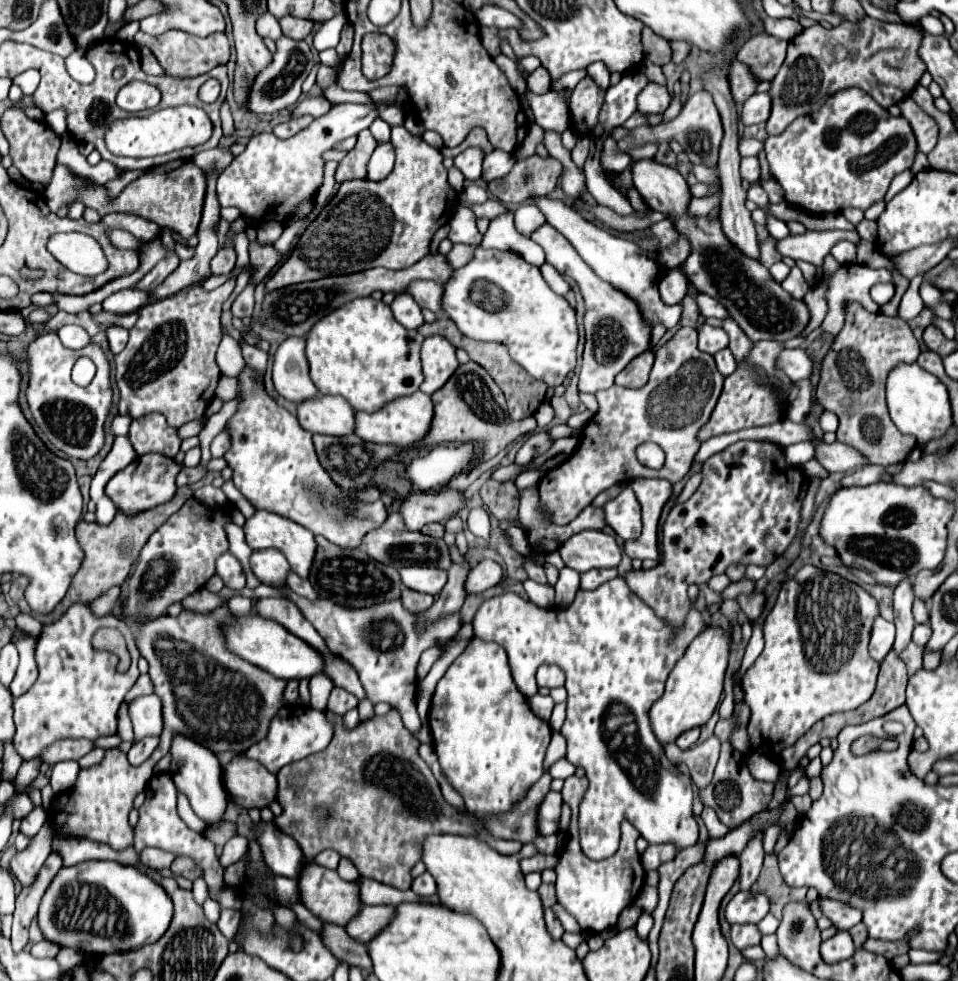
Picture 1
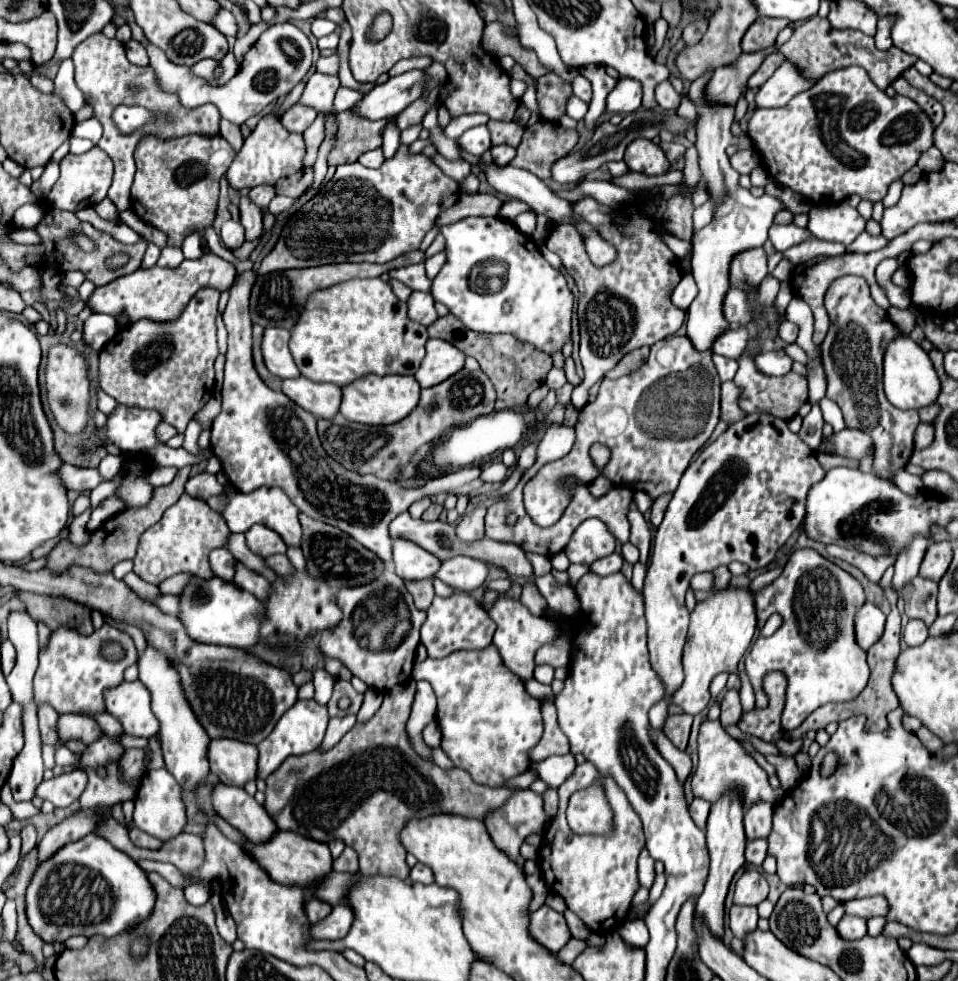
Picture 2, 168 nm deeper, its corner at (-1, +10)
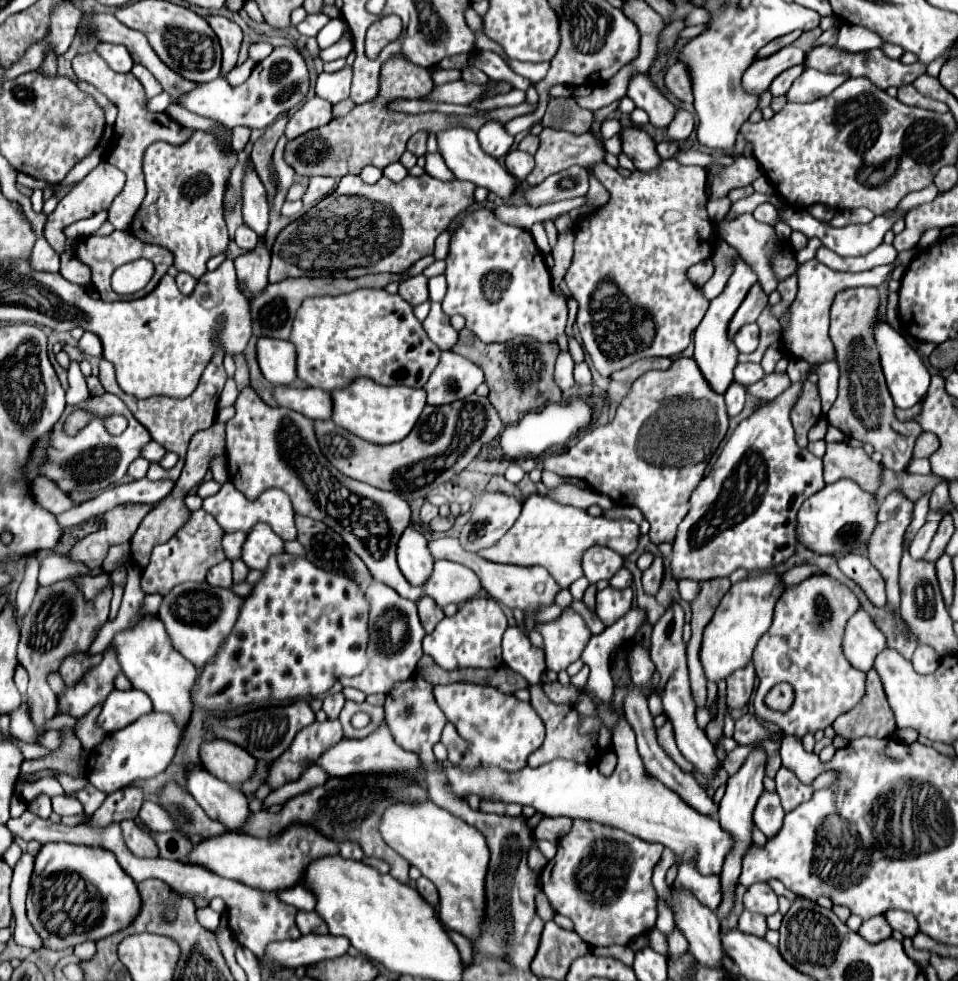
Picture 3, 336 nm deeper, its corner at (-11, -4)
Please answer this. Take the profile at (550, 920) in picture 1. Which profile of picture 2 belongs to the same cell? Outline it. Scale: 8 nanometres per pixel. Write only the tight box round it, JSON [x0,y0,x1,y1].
[529,906,571,952]

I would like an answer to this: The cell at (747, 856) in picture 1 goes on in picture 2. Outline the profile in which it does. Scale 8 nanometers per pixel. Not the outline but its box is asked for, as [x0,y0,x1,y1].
[745,804,773,838]

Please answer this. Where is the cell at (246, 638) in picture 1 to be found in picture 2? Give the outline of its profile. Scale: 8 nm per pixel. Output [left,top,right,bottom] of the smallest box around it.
[177,576,263,648]

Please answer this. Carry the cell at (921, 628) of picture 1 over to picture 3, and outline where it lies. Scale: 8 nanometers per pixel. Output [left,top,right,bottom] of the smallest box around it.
[911,644,939,674]

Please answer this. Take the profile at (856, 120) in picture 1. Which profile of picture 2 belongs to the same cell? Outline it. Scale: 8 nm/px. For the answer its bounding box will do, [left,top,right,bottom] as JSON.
[747,66,935,206]

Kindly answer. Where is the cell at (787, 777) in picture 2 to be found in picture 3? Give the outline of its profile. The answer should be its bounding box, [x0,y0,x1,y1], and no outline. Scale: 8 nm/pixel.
[775,766,809,812]

